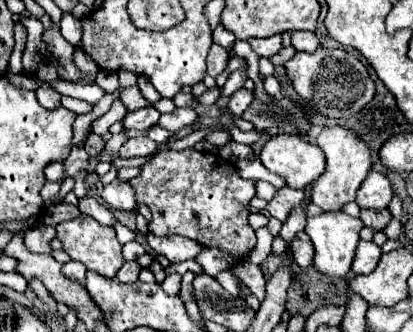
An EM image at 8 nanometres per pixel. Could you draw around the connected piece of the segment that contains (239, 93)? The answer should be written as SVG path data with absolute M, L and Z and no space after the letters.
M242 86L240 90L236 90L236 92L230 96L230 100L228 100L228 106L226 106L226 108L228 108L234 116L238 116L238 118L240 118L240 116L244 114L244 110L248 108L250 100L254 100L254 94Z

